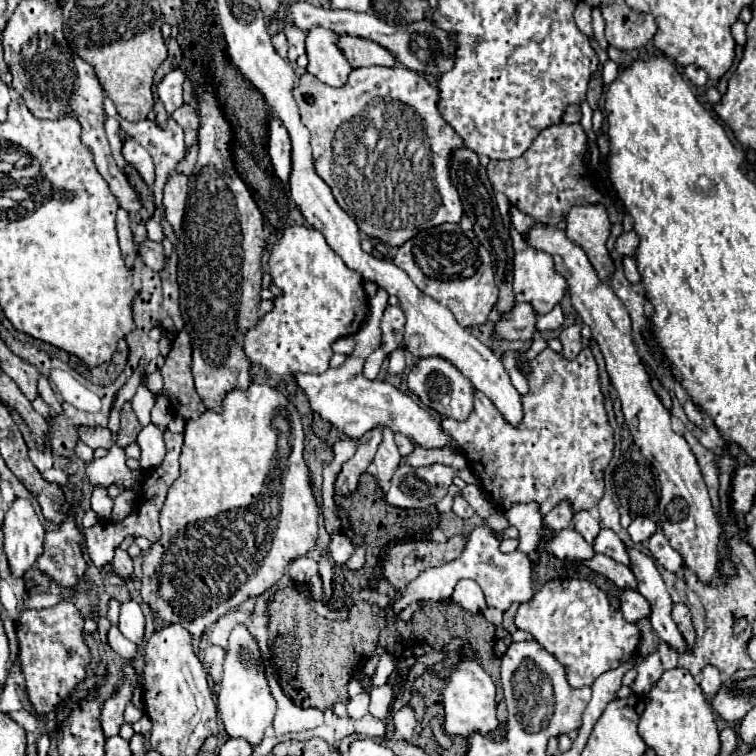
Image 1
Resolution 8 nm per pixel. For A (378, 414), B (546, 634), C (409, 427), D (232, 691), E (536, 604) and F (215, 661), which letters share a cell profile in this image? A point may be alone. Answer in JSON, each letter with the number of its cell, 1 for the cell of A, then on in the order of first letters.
{"A":1,"B":2,"C":1,"D":3,"E":2,"F":4}

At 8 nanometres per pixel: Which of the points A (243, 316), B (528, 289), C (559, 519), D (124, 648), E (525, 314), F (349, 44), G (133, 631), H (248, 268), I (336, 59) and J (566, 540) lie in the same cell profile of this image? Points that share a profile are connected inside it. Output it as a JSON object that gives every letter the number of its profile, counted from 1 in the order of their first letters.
{"A":1,"B":2,"C":3,"D":4,"E":5,"F":6,"G":7,"H":1,"I":8,"J":9}

